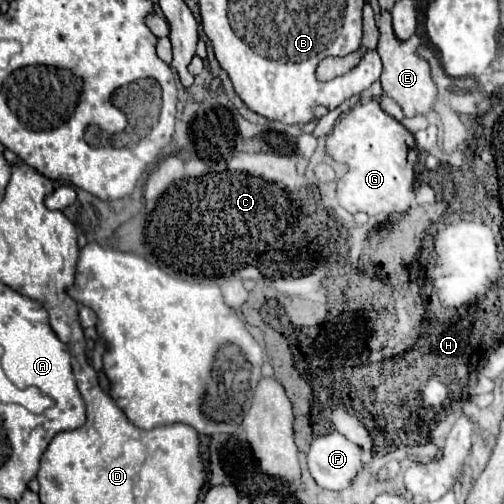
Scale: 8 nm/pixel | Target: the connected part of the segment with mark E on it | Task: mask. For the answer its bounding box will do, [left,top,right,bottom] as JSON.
[377,9,437,117]

